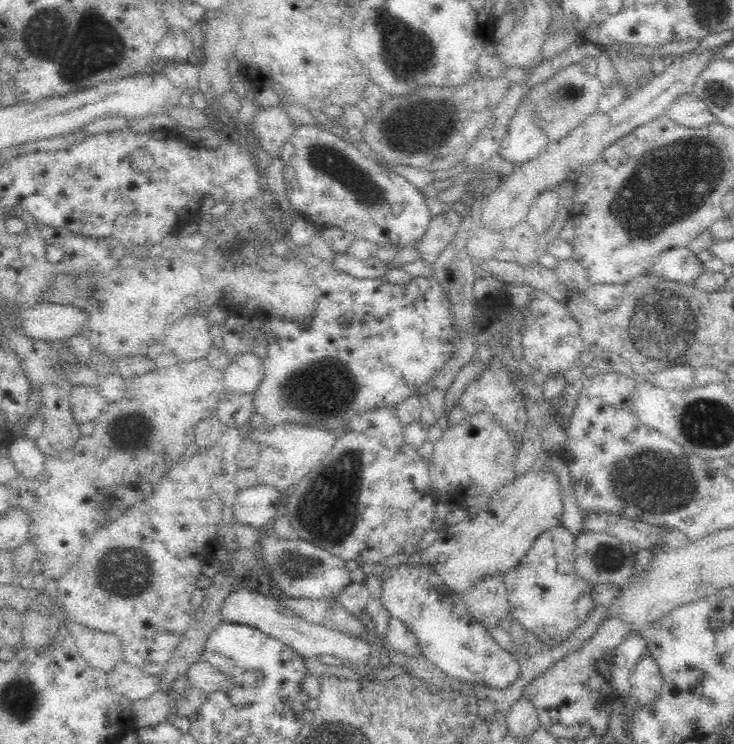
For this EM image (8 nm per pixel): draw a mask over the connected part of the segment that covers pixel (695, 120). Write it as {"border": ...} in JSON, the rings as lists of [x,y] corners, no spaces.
{"border":[[[693,92],[682,93],[663,116],[686,127],[706,127],[716,122],[706,105]]]}

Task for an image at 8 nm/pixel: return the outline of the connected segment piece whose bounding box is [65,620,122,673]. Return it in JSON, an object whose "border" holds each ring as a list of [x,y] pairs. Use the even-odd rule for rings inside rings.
{"border":[[[68,620],[65,624],[77,645],[78,652],[94,668],[109,673],[121,658],[120,639],[112,633],[105,633]]]}

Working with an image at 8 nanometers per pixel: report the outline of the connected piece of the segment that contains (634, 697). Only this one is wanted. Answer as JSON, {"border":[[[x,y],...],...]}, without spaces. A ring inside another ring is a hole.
{"border":[[[652,653],[646,654],[636,663],[630,675],[631,694],[626,706],[646,706],[659,694],[663,687],[662,669],[658,667]]]}

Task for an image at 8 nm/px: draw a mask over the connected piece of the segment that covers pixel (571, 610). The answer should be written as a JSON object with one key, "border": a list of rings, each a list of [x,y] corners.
{"border":[[[564,526],[546,530],[534,540],[520,564],[503,576],[509,617],[548,646],[562,644],[578,626],[589,624],[602,599],[602,594],[577,574],[574,548],[575,536]]]}

